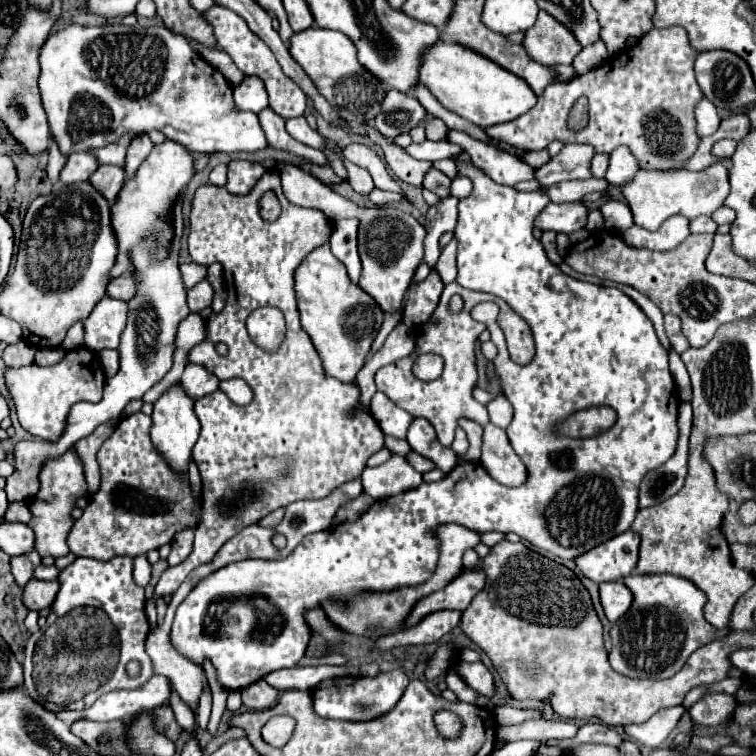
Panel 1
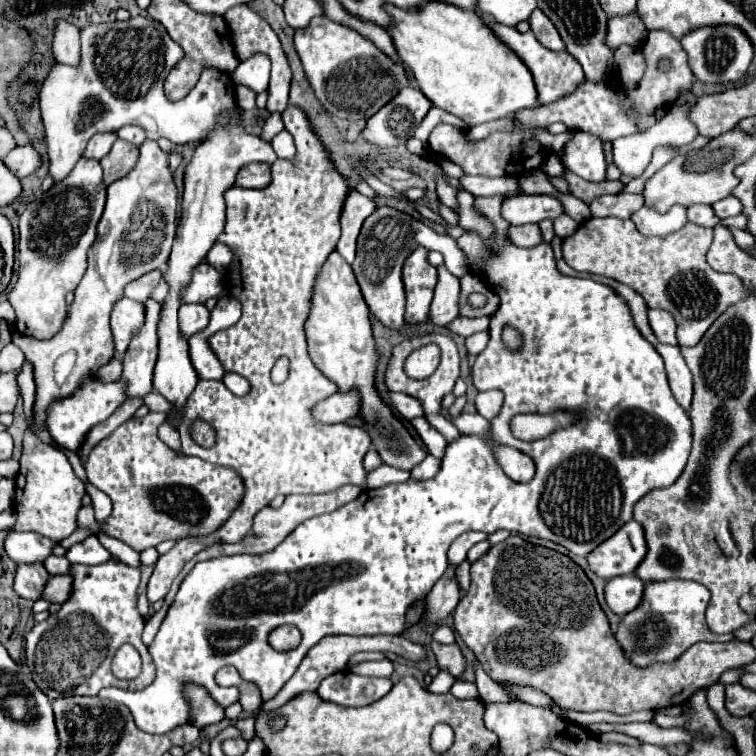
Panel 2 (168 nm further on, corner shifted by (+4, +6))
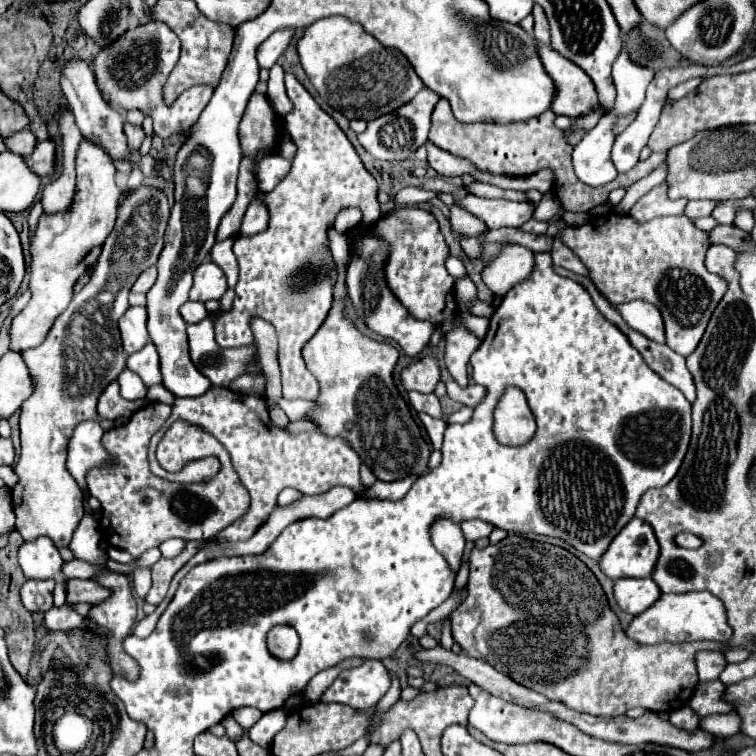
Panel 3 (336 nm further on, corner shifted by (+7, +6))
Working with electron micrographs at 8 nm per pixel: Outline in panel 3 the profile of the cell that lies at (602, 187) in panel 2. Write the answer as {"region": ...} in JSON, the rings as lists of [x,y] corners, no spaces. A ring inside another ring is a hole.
{"region":[[[440,99],[434,115],[432,115],[432,129],[430,129],[430,141],[458,157],[464,157],[472,161],[478,169],[490,171],[490,173],[502,173],[502,175],[530,175],[540,169],[550,169],[554,173],[554,193],[560,199],[564,211],[590,211],[600,203],[606,203],[608,195],[612,189],[626,189],[634,181],[646,177],[652,173],[664,159],[666,153],[652,153],[648,159],[638,161],[630,171],[620,173],[612,183],[602,185],[602,187],[590,187],[582,183],[574,169],[572,169],[572,145],[568,143],[566,131],[560,131],[554,127],[554,113],[546,111],[538,119],[530,119],[526,123],[460,123],[452,115],[450,103],[446,99]],[[478,159],[478,163],[476,163]]]}

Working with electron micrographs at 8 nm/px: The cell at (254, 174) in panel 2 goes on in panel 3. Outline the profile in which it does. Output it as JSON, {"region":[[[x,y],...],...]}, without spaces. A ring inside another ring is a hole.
{"region":[[[268,155],[262,161],[262,167],[258,167],[258,189],[260,191],[272,191],[290,171],[290,161],[286,161],[280,155]]]}

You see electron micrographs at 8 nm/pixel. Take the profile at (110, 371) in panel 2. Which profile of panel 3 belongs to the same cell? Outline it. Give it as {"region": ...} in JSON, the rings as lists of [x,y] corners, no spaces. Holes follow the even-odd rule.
{"region":[[[114,381],[100,395],[100,399],[98,399],[98,413],[104,415],[104,419],[112,419],[112,421],[118,419],[118,417],[130,417],[134,411],[138,411],[140,407],[148,405],[149,401],[145,399],[140,399],[140,401],[126,401],[126,399],[122,399],[120,391],[118,391],[118,381]]]}

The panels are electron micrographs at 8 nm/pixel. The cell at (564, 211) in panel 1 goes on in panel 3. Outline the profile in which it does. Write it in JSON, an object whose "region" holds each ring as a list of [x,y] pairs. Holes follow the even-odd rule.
{"region":[[[466,195],[460,199],[460,207],[482,219],[488,229],[502,229],[502,227],[520,227],[526,223],[532,213],[534,205],[506,201],[506,199],[484,199],[476,195]]]}

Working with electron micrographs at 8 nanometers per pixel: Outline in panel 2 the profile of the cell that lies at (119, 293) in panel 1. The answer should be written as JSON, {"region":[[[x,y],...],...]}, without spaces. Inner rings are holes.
{"region":[[[161,271],[145,273],[141,279],[135,279],[125,285],[125,297],[135,299],[135,301],[145,301],[155,289],[155,285],[159,283],[159,279],[161,279]]]}

